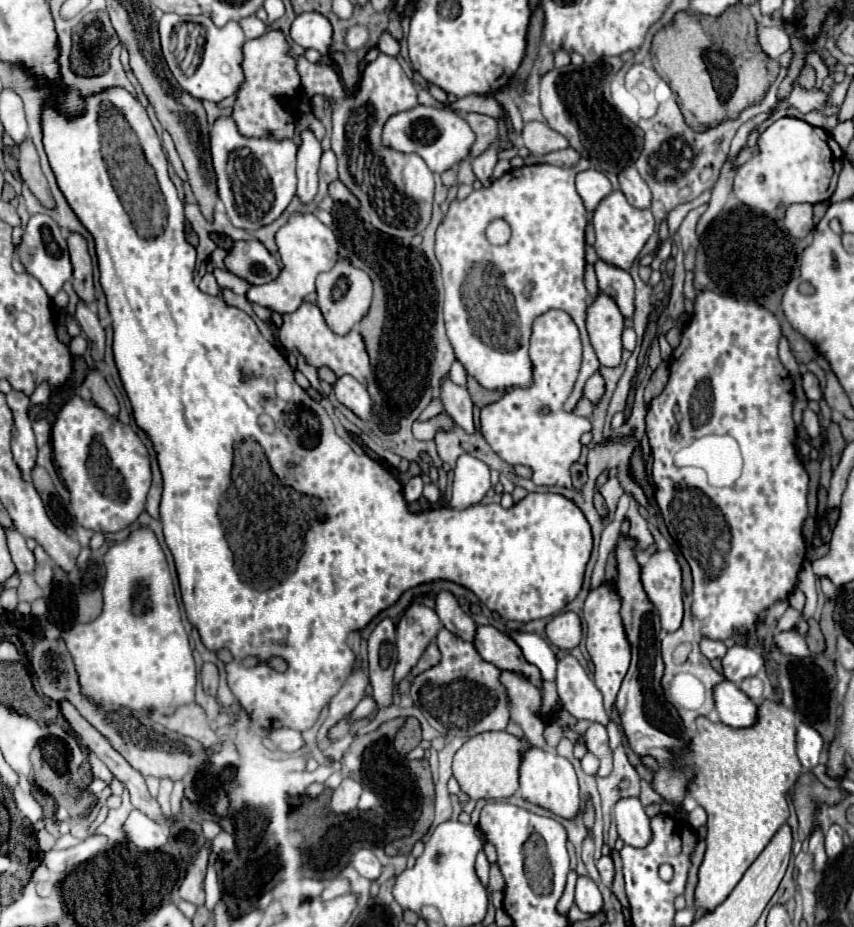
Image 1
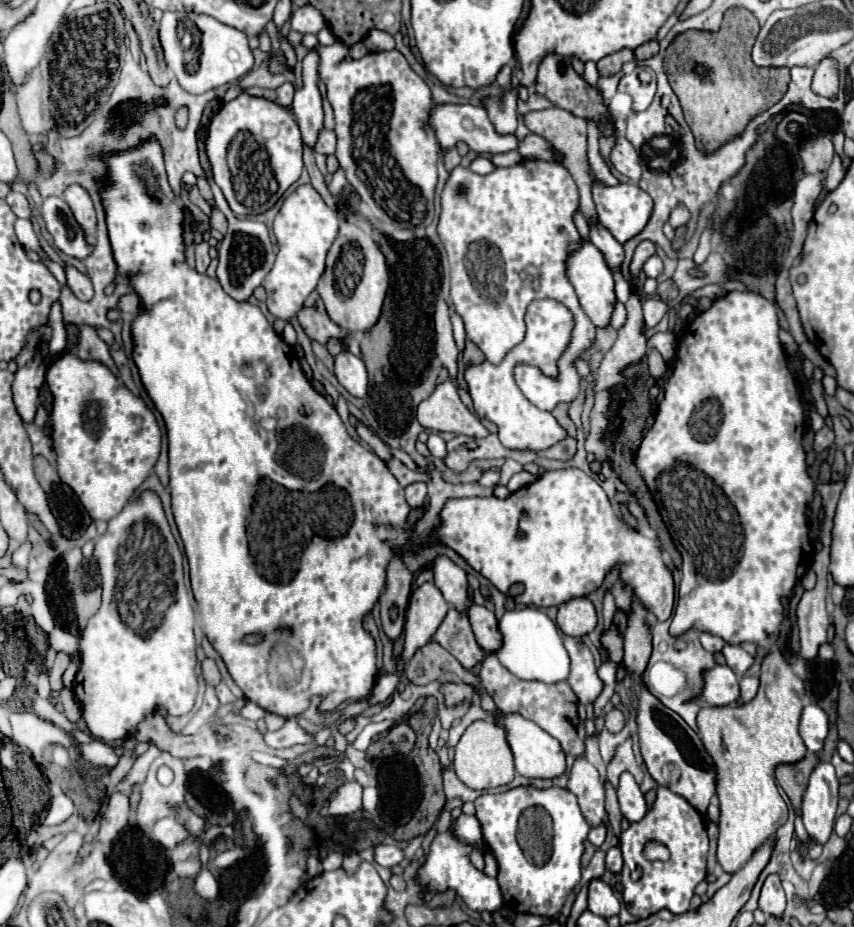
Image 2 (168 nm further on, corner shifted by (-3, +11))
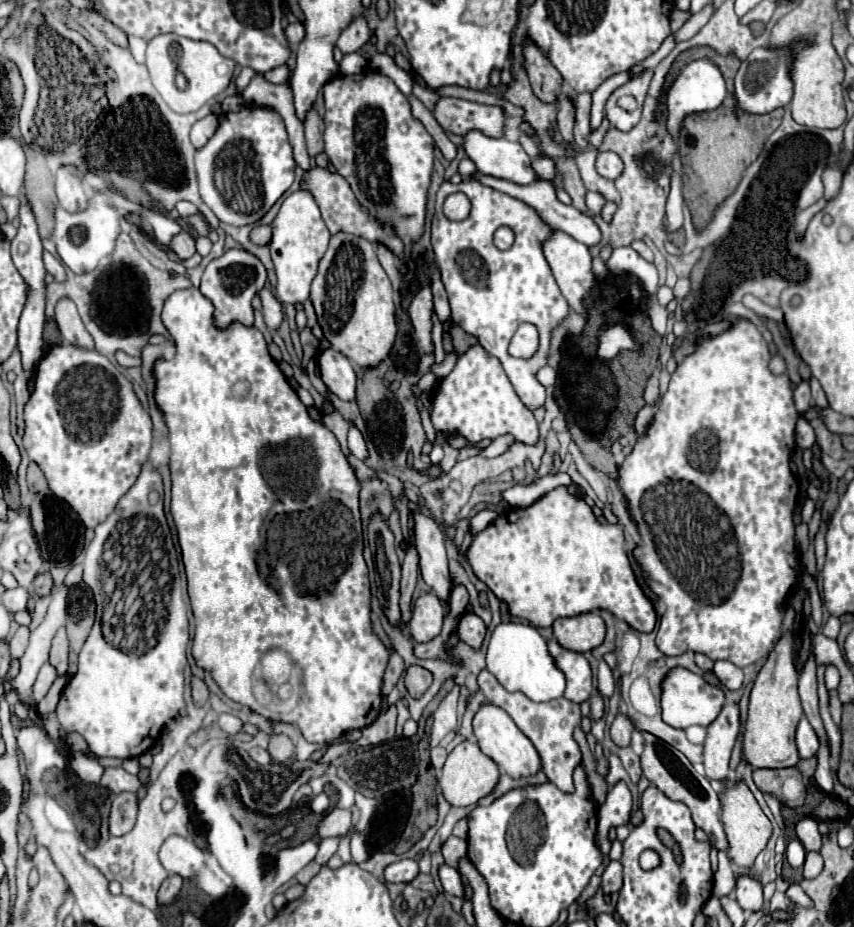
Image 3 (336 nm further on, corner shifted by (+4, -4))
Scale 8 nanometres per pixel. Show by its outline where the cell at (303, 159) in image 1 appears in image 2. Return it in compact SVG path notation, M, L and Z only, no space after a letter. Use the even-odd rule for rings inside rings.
M318 34L318 46L312 48L304 60L302 60L302 86L296 88L294 94L294 114L296 122L302 132L302 140L310 146L314 146L318 132L322 128L322 94L318 90L318 68L320 68L320 46L330 46L332 36L330 34Z

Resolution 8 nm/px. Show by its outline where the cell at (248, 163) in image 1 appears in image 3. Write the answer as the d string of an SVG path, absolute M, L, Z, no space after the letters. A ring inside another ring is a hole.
M247 105L243 111L237 113L223 113L219 117L219 129L215 131L215 135L207 141L205 147L201 147L195 153L195 169L201 199L211 207L211 211L217 215L219 221L235 227L257 223L273 207L273 203L293 185L295 179L293 147L289 145L283 119L273 109L251 105Z

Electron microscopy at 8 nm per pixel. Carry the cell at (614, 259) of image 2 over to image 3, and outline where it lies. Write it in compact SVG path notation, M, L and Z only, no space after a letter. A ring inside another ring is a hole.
M477 173L475 179L481 181L481 183L485 183L485 185L489 185L489 187L493 187L493 189L497 189L497 191L503 191L503 193L507 193L507 195L513 195L513 197L529 203L531 207L537 209L537 213L539 213L551 227L555 227L555 229L559 229L559 231L565 231L567 235L571 235L573 239L585 243L587 247L599 245L599 241L601 241L601 231L599 231L597 223L593 221L593 217L581 213L581 211L575 209L573 205L563 205L563 203L559 203L557 197L555 197L555 187L553 187L551 183L545 183L545 181L537 179L537 181L531 183L531 185L517 185L517 183L513 183L513 181L489 177L489 175L483 175L483 173Z

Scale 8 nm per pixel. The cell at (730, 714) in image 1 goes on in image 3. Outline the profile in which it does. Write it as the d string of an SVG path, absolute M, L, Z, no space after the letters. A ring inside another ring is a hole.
M675 667L673 671L669 671L669 675L665 677L665 683L661 687L663 687L663 695L661 695L663 721L677 729L687 729L689 725L709 727L715 721L715 717L719 715L723 701L725 701L725 693L721 691L721 687L709 685L701 675L695 675L683 667Z

